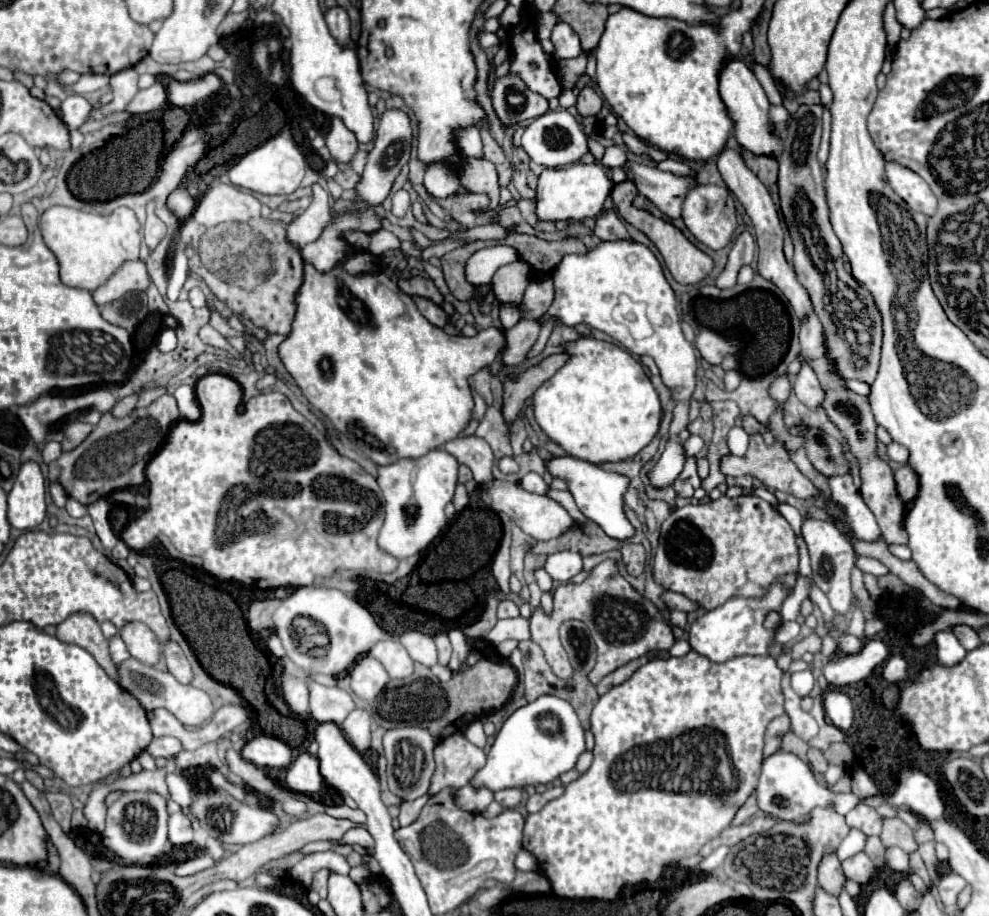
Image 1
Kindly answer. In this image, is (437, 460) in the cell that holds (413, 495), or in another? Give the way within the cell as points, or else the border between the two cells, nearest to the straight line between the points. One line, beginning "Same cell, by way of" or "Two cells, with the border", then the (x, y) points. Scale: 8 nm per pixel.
Same cell, by way of (425, 480)

